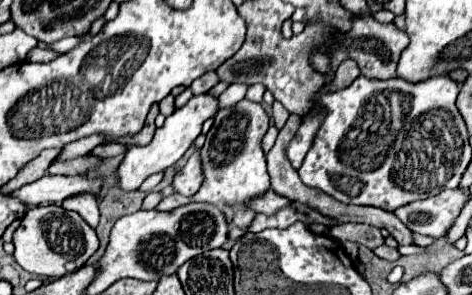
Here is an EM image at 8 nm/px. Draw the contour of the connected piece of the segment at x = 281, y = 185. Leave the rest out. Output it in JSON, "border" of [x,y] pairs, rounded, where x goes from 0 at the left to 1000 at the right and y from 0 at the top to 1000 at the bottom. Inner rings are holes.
{"border":[[[612,390],[604,431],[591,444],[591,464],[578,492],[578,505],[566,519],[566,566],[570,566],[570,593],[574,593],[574,641],[587,654],[587,661],[600,661],[617,681],[629,681],[655,708],[667,708],[676,715],[680,729],[689,736],[701,736],[701,742],[714,742],[714,749],[744,749],[744,756],[778,756],[778,763],[794,763],[803,776],[820,776],[841,817],[845,831],[875,831],[875,790],[862,776],[862,763],[854,763],[833,722],[820,722],[816,708],[803,708],[803,702],[765,702],[765,695],[727,695],[722,681],[710,681],[706,668],[693,668],[689,654],[676,654],[676,641],[659,641],[659,634],[646,634],[638,614],[633,614],[633,593],[625,573],[617,573],[617,546],[608,546],[608,492],[617,485],[617,471],[625,464],[629,437],[638,424],[638,397],[633,390]]]}

